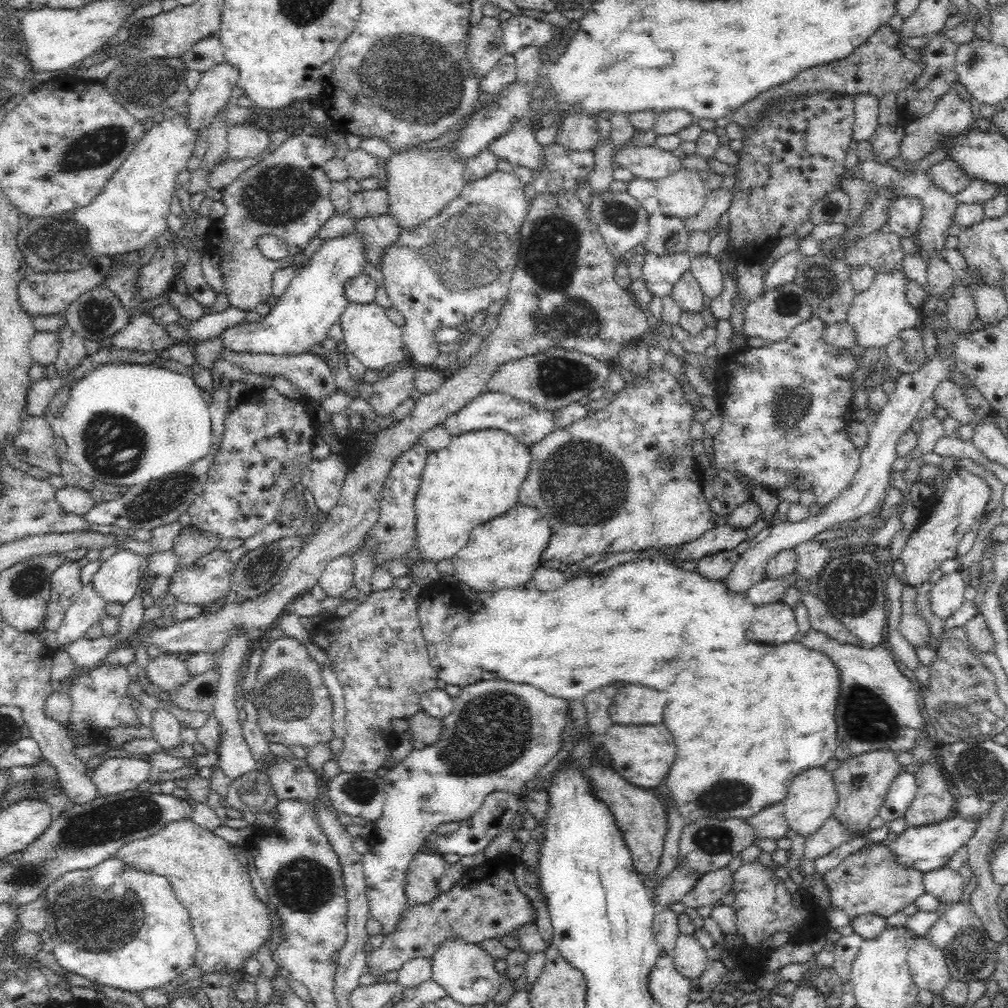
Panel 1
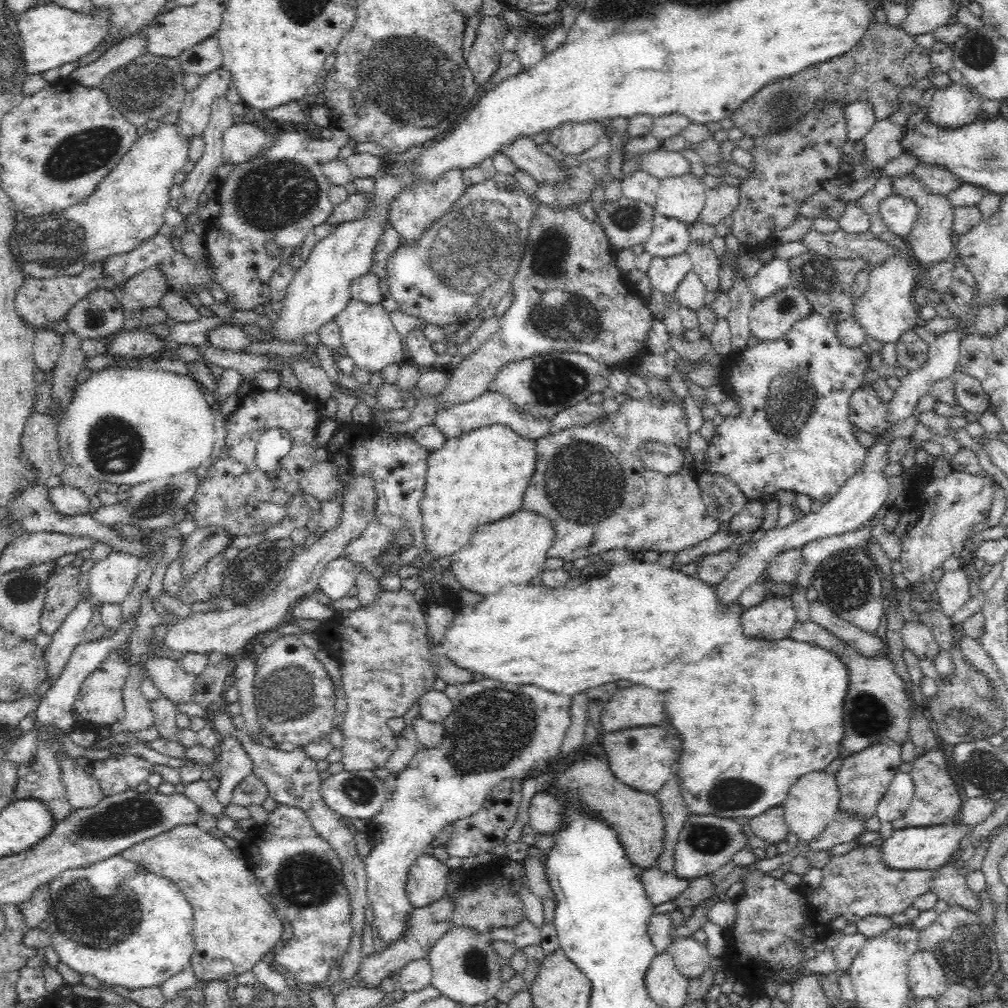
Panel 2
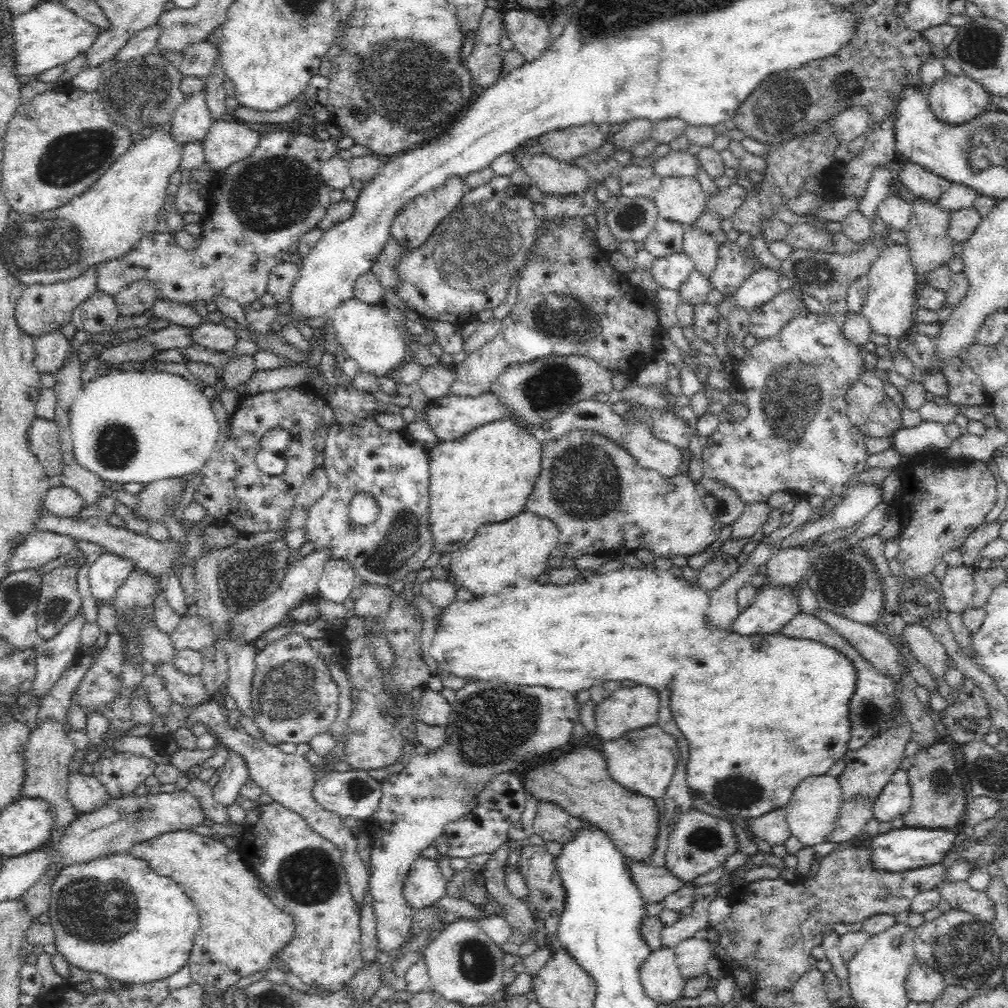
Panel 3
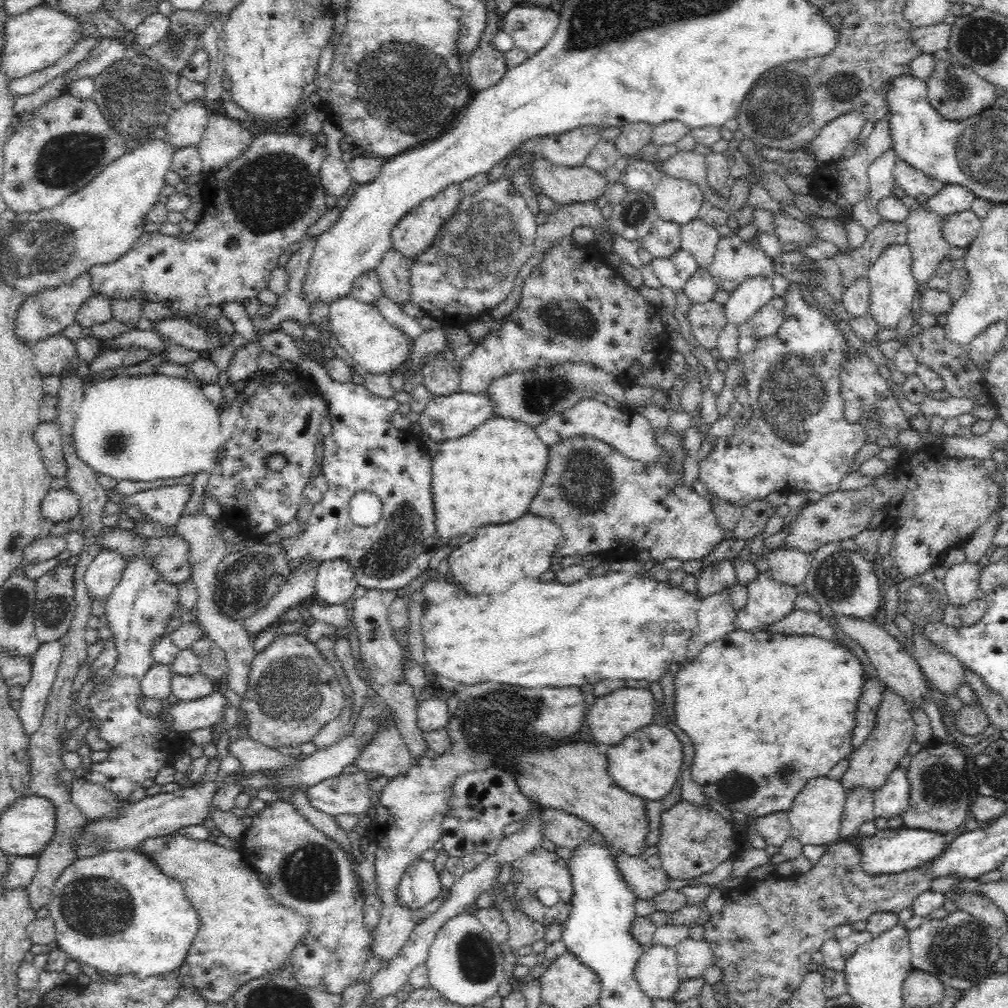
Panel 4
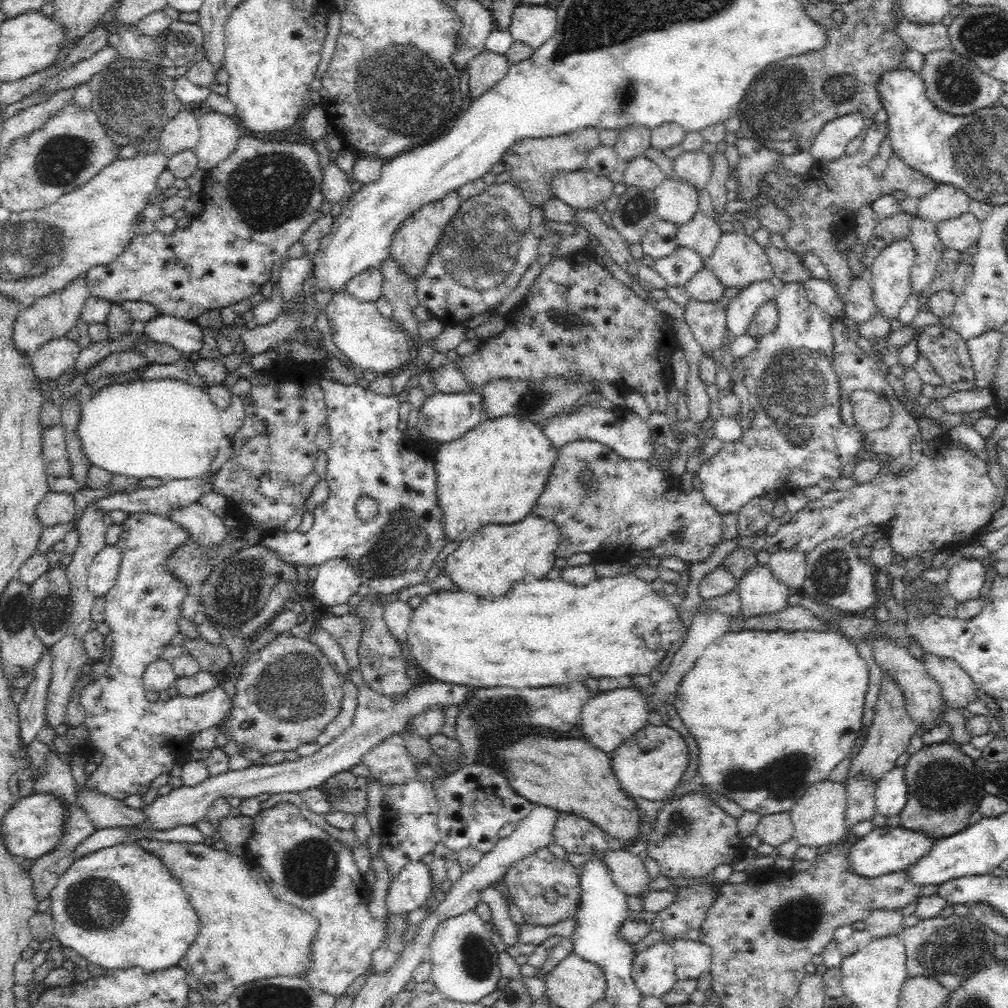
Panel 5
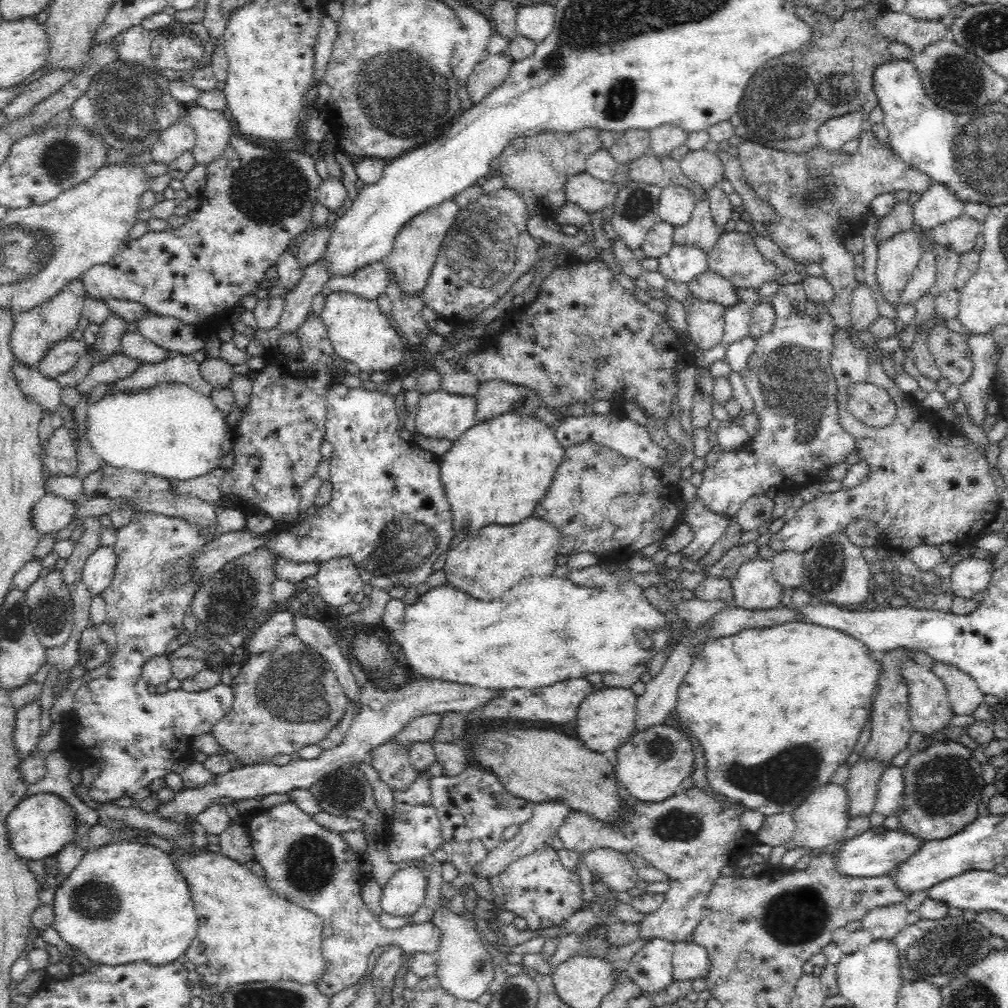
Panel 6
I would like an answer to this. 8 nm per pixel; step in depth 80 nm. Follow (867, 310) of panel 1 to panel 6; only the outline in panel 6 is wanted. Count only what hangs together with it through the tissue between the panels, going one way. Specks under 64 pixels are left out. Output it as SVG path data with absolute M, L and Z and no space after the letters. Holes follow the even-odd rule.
M914 228L896 234L878 246L876 282L882 298L895 309L901 302L900 294L922 258L924 244L924 237Z

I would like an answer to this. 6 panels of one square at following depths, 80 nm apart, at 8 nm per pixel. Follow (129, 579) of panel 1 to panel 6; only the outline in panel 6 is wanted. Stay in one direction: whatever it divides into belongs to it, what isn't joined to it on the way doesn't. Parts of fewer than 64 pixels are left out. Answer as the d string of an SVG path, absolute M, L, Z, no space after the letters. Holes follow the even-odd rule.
M99 546L86 560L83 568L83 581L92 596L101 595L114 576L117 556L110 546Z

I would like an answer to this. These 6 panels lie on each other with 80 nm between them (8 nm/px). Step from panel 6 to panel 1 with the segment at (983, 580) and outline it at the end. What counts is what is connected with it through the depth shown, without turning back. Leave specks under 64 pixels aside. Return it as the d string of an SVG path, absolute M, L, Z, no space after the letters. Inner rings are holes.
M961 569L943 574L929 588L929 605L933 615L942 620L952 616L964 602L967 585L967 575Z

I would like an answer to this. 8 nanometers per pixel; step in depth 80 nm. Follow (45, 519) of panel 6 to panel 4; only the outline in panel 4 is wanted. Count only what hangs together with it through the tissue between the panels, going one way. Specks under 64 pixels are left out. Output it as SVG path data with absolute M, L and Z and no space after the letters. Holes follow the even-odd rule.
M68 487L50 489L40 504L42 518L58 524L74 518L79 513L80 503L78 495Z

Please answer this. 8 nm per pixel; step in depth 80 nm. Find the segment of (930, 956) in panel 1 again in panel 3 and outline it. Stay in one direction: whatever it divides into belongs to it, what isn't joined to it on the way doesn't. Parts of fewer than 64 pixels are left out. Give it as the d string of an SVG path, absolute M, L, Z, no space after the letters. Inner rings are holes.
M912 961L905 982L906 997L912 1004L934 1002L947 987L940 971L932 969L922 961Z

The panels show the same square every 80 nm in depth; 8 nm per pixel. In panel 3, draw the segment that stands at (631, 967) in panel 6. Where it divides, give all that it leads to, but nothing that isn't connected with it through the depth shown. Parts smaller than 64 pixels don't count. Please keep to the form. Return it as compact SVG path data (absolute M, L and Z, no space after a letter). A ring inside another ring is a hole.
M663 947L661 950L653 951L651 956L642 962L639 979L646 994L659 1004L670 1004L683 997L685 980L676 964L673 949Z

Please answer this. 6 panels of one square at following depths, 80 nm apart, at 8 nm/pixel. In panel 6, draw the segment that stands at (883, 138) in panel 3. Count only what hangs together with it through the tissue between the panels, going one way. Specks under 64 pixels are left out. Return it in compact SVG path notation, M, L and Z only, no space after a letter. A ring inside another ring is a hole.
M874 129L861 131L858 137L859 147L853 154L845 153L843 150L826 152L819 145L804 154L788 153L750 140L737 146L737 158L746 182L756 196L768 202L776 213L778 220L775 220L775 224L764 225L770 233L770 239L792 262L798 262L804 267L817 263L822 267L824 271L822 276L832 285L834 291L831 303L828 302L825 306L832 317L835 329L843 332L849 332L853 328L849 313L850 303L852 291L859 285L856 281L857 267L854 264L854 256L847 251L845 239L852 234L859 234L872 200L875 200L880 193L895 193L899 190L924 192L931 182L927 174L906 164L888 144L881 144Z

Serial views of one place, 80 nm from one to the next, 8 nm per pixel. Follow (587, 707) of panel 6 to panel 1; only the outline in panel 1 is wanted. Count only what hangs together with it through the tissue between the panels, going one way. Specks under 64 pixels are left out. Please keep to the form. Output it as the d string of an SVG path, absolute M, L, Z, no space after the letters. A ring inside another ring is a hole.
M626 684L618 689L609 714L613 724L658 724L663 720L664 696L654 688Z

